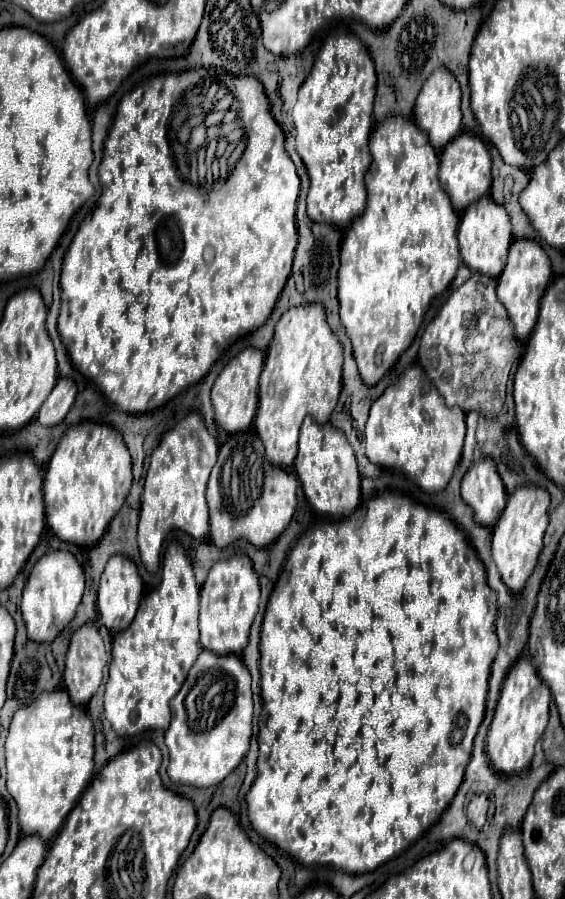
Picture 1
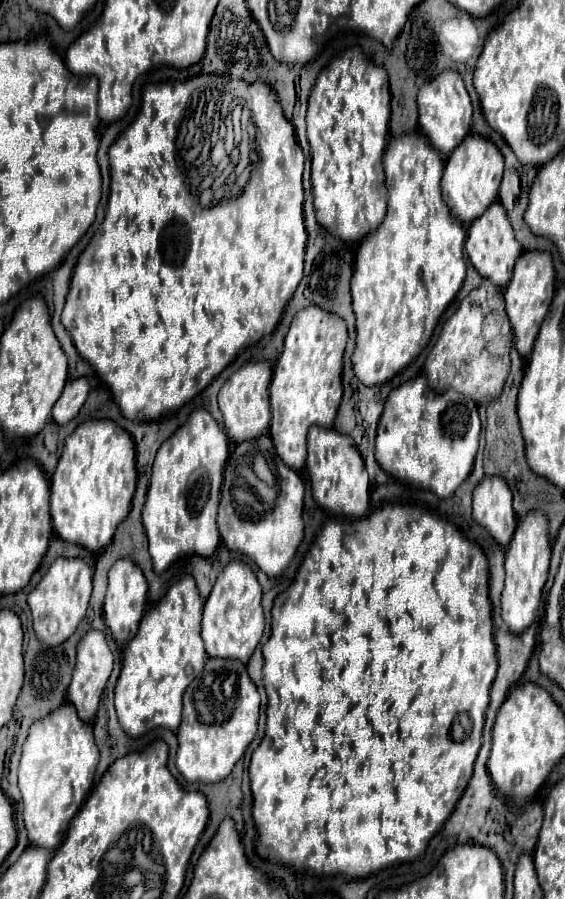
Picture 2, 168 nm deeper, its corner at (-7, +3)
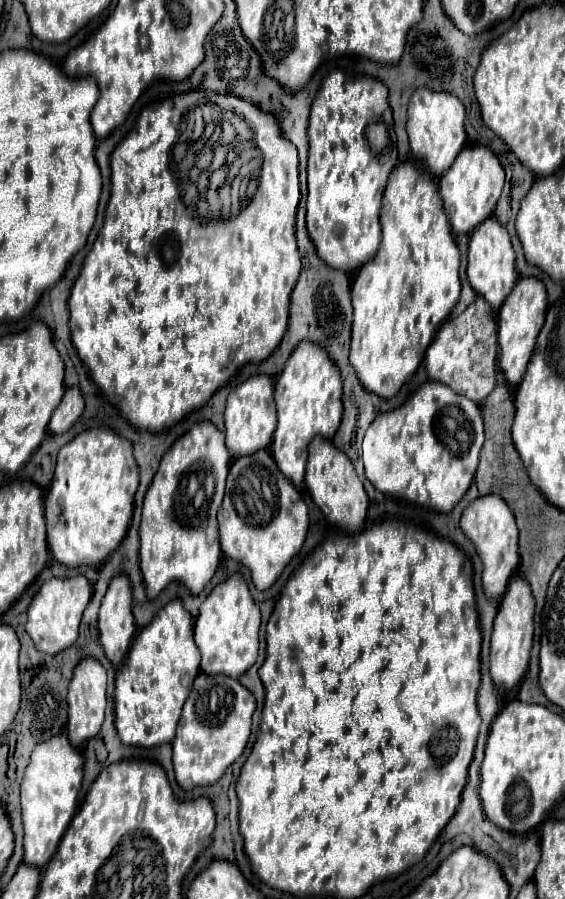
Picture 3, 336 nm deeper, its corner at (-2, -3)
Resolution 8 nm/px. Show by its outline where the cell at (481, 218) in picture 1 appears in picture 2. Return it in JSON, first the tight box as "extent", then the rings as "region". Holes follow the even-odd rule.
{"extent":[465,201,523,287],"region":[[[495,201],[483,215],[479,215],[479,219],[475,219],[471,223],[471,227],[467,231],[465,251],[467,251],[473,267],[477,269],[477,273],[481,277],[489,279],[497,287],[505,287],[509,283],[513,265],[515,265],[515,261],[517,261],[517,257],[521,255],[523,249],[513,235],[513,227],[511,227],[511,221],[507,217],[507,211],[499,201]]]}

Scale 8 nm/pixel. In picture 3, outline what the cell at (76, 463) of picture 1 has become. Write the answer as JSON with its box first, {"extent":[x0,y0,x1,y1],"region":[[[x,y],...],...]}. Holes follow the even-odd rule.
{"extent":[44,429,140,567],"region":[[[88,429],[66,443],[58,453],[44,517],[52,557],[66,567],[102,565],[126,537],[134,511],[134,495],[140,483],[132,443],[112,429]]]}

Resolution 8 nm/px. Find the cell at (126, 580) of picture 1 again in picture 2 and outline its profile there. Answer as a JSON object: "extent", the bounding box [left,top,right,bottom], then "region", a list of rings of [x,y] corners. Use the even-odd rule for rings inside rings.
{"extent":[103,559,147,645],"region":[[[119,559],[111,571],[109,571],[109,589],[105,595],[105,605],[103,605],[103,615],[105,623],[109,625],[115,641],[119,645],[127,645],[139,627],[139,619],[143,617],[147,605],[147,581],[141,573],[141,569],[131,561],[131,559]]]}

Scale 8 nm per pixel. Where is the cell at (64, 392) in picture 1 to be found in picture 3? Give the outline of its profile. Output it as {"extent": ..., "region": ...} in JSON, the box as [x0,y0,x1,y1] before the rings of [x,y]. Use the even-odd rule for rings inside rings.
{"extent":[48,387,84,433],"region":[[[68,387],[62,397],[62,403],[58,405],[58,409],[54,411],[54,415],[48,423],[48,429],[52,433],[66,433],[78,421],[82,411],[84,411],[84,397],[82,397],[80,389]]]}

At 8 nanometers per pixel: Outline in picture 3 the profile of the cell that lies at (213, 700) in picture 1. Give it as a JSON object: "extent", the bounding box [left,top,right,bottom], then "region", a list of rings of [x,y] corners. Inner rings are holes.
{"extent":[174,673,256,791],"region":[[[200,673],[194,679],[178,723],[174,747],[176,781],[184,791],[216,783],[224,771],[242,755],[250,737],[250,719],[256,709],[254,695],[236,679]]]}

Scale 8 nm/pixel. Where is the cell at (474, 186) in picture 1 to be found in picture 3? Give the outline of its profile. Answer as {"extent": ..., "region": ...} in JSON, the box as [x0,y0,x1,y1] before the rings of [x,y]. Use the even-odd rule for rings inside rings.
{"extent":[438,147,504,235],"region":[[[464,147],[462,153],[458,153],[454,165],[442,175],[438,191],[444,203],[444,211],[448,217],[448,223],[456,235],[460,233],[470,233],[474,227],[478,227],[482,221],[492,217],[494,207],[500,199],[504,185],[504,169],[490,153],[490,149],[482,147]]]}

